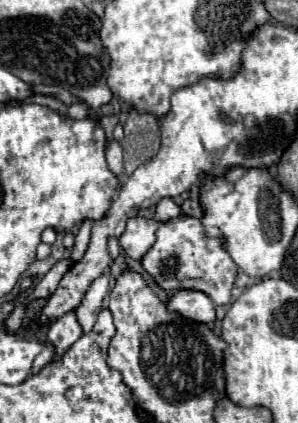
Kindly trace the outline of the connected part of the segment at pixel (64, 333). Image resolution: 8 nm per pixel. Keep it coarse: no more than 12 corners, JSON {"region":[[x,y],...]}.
{"region":[[66,313],[48,329],[54,359],[74,345],[82,327]]}

